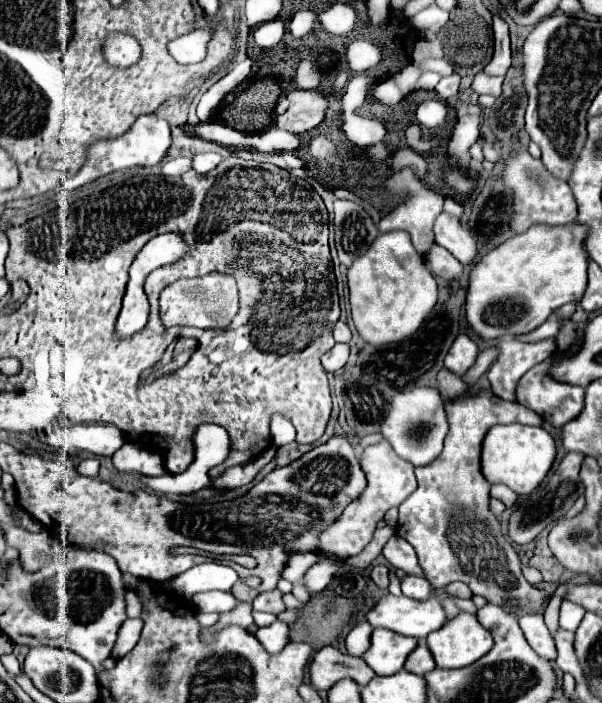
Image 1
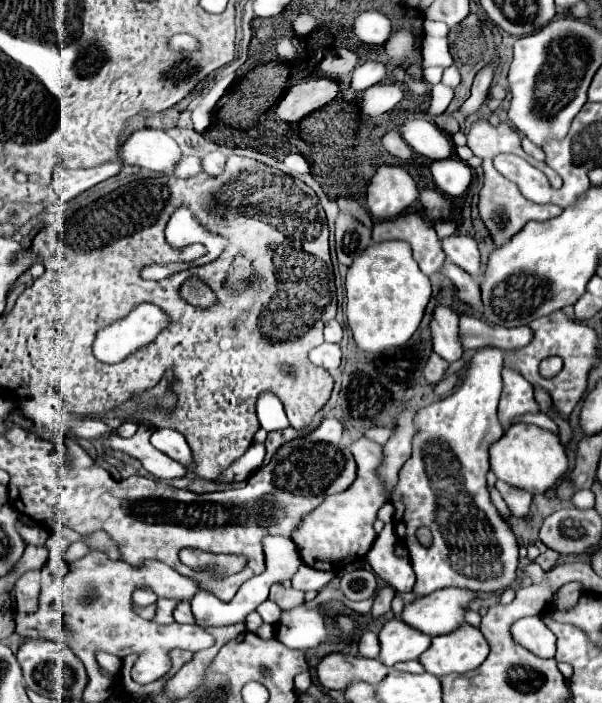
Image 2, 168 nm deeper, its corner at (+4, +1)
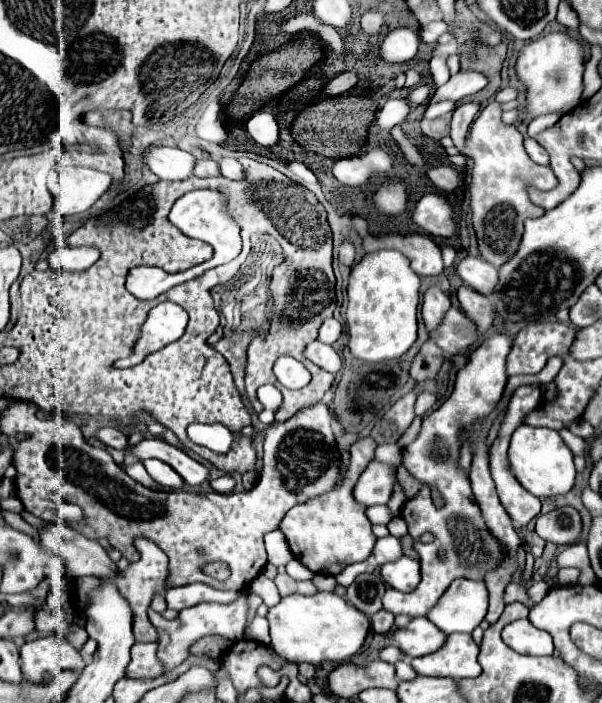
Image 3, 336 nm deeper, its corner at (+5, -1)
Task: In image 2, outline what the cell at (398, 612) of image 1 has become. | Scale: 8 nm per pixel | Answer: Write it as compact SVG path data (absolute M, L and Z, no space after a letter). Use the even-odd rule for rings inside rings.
M461 588L435 590L425 598L417 598L405 604L401 614L395 614L395 618L429 636L449 634L459 624L465 622L463 614L473 598L475 592L471 590Z

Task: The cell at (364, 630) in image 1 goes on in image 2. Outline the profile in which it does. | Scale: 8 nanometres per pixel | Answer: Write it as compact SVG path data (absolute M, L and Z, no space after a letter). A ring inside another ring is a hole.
M371 630L363 632L363 634L359 636L359 640L357 640L357 650L359 650L359 654L365 656L365 658L377 658L377 654L379 654L377 634L371 632Z

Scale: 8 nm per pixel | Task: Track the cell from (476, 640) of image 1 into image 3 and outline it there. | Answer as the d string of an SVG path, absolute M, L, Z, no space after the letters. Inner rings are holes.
M450 634L440 650L412 658L410 664L420 676L448 676L454 680L476 678L482 672L478 652L480 648L470 634Z

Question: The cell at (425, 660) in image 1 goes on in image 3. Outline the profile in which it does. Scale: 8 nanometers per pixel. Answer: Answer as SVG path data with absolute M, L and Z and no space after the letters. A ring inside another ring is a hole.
M402 660L402 662L396 662L396 676L398 676L400 682L404 682L404 680L414 680L414 678L416 678L416 672L414 672L414 668L410 666L408 660Z

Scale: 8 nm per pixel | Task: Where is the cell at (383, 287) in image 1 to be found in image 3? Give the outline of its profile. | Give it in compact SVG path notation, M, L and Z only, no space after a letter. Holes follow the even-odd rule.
M378 250L366 254L350 274L348 282L348 308L346 308L346 324L348 324L348 348L350 354L364 362L382 362L394 360L408 352L408 348L416 342L416 310L418 310L418 296L420 292L420 278L410 268L410 262L398 250Z

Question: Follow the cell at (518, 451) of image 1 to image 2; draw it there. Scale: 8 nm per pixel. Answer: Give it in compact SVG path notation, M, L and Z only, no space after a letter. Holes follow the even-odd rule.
M511 424L503 438L489 448L489 462L497 480L503 480L521 490L529 490L531 494L539 494L551 488L567 472L569 466L559 436L529 424Z

